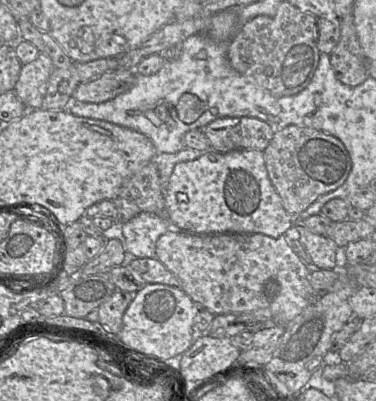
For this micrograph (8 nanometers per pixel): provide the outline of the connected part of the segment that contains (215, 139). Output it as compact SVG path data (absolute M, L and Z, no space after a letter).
M248 116L216 119L200 130L208 138L210 149L219 153L263 151L274 135L266 122Z

